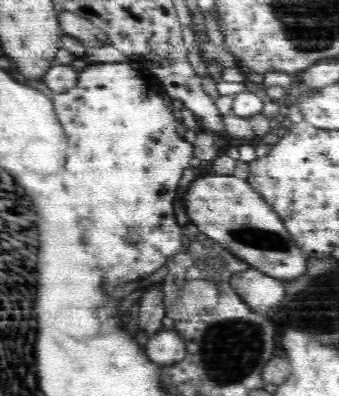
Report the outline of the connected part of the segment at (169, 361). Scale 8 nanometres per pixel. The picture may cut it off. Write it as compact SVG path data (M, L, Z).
M164 330L148 340L144 353L152 364L156 364L158 368L166 368L182 362L186 349L175 331Z

